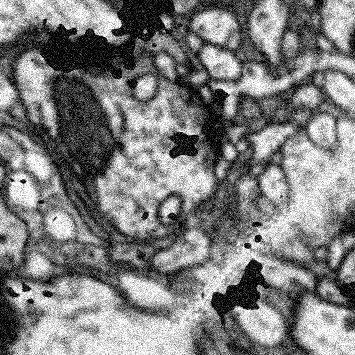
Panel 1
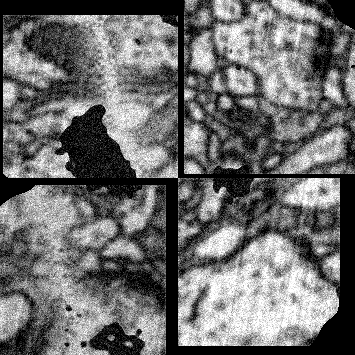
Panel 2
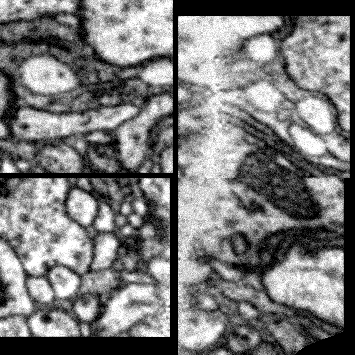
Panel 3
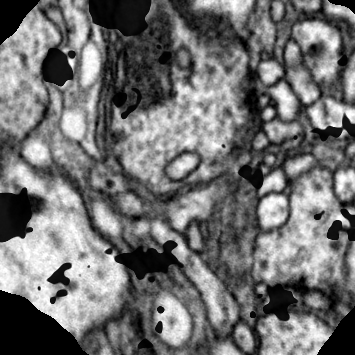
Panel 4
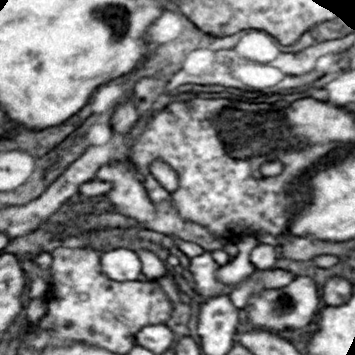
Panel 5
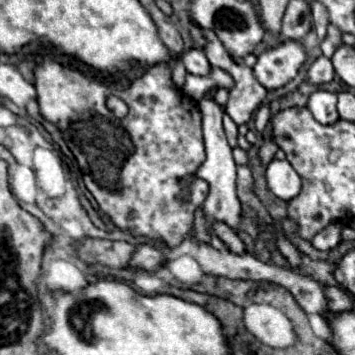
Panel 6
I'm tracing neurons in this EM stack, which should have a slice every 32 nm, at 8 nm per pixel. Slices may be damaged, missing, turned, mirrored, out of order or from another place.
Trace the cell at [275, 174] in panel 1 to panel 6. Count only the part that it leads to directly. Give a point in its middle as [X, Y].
[283, 182]

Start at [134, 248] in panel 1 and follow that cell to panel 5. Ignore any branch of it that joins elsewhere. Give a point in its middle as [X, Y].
[147, 88]

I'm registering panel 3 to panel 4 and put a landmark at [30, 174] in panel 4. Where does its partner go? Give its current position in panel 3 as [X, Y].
[240, 30]

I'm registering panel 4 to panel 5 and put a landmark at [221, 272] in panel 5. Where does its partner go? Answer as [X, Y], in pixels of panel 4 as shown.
[283, 113]

